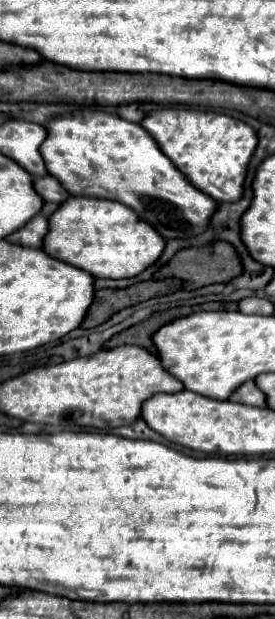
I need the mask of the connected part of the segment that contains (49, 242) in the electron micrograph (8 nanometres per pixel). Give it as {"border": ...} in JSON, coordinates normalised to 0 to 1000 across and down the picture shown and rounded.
{"border":[[[251,317],[178,352],[178,375],[156,384],[156,404],[324,439],[345,449],[484,449],[549,430],[593,407],[600,388],[556,365],[513,359],[469,333],[382,320]]]}

